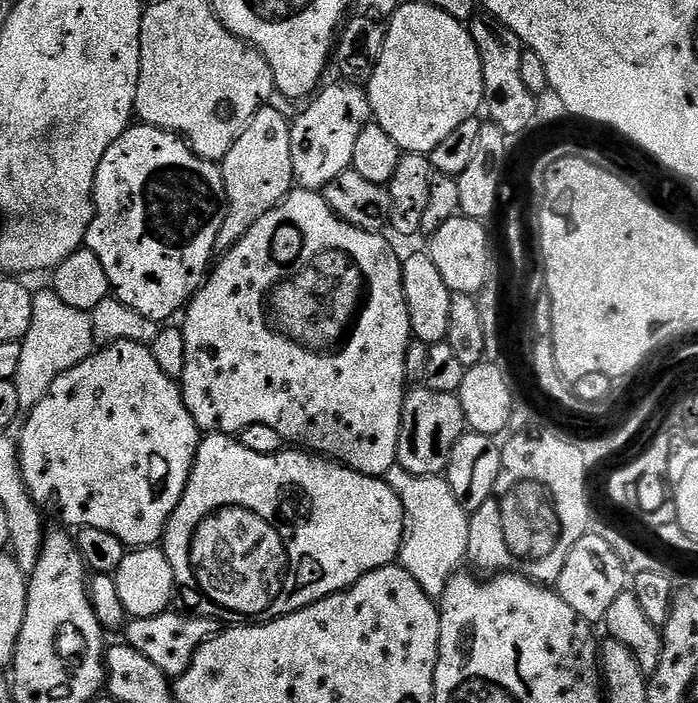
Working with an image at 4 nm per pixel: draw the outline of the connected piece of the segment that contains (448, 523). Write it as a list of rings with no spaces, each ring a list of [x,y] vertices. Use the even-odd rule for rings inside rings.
[[[397,466],[388,471],[386,479],[402,502],[406,521],[398,563],[428,596],[439,598],[446,590],[448,579],[456,575],[468,555],[469,513],[465,512],[458,498],[454,498],[443,475],[415,476]]]

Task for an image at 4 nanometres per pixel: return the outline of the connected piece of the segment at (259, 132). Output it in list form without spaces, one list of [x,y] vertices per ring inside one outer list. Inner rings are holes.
[[[273,106],[259,108],[250,118],[246,130],[226,154],[220,164],[220,173],[224,179],[224,221],[218,230],[216,252],[223,254],[233,248],[237,242],[274,206],[293,191],[292,163],[290,162],[289,117],[284,117]]]

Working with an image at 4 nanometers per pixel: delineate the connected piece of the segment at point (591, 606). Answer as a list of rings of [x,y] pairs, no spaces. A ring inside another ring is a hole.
[[[586,534],[566,554],[566,562],[562,566],[562,574],[558,574],[554,591],[588,624],[599,625],[606,618],[606,610],[614,603],[614,598],[626,590],[630,573],[622,566],[622,558],[614,554],[613,548],[602,538],[594,534]]]

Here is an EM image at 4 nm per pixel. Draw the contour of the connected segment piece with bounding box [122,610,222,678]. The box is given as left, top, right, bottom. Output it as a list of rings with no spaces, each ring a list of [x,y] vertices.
[[[169,610],[150,618],[129,619],[122,629],[123,643],[142,654],[142,658],[148,658],[168,677],[181,676],[190,666],[196,651],[222,628],[219,619],[203,614],[190,615],[192,616],[183,616],[180,612]]]

